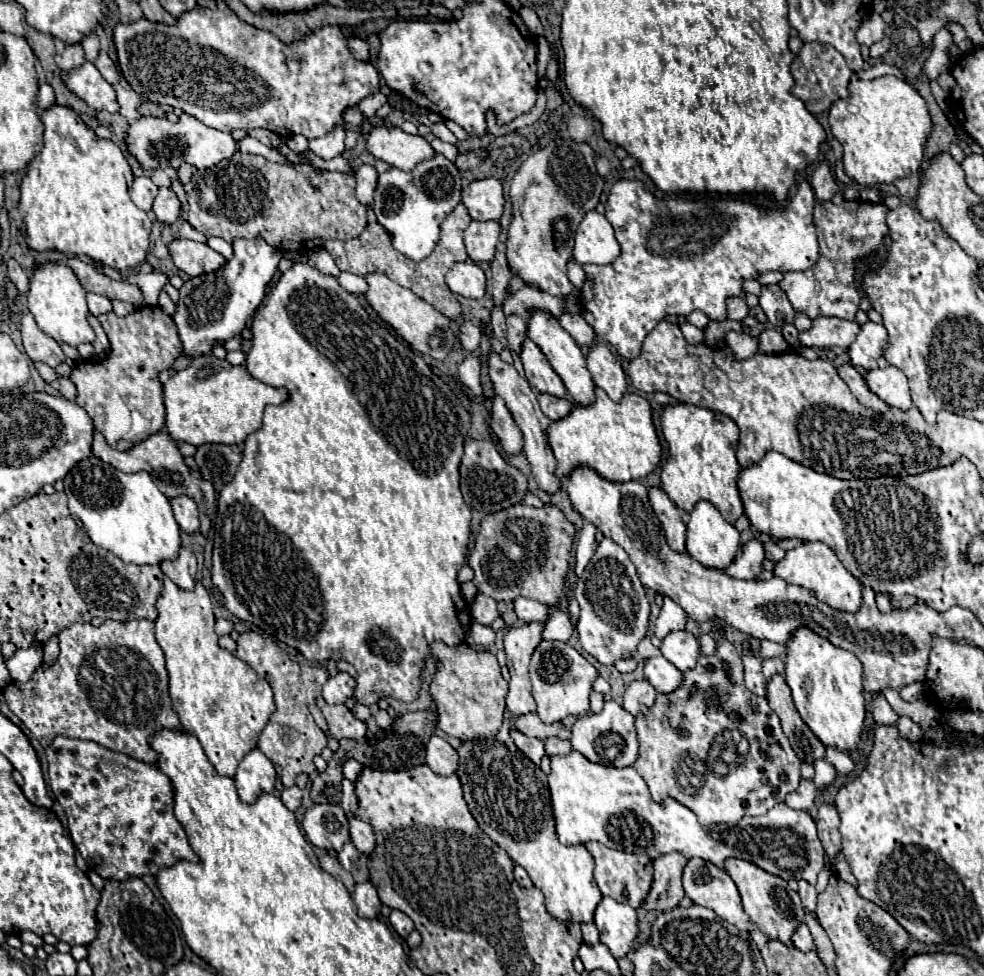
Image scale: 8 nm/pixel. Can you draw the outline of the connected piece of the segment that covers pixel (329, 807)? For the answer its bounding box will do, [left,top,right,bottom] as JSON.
[302,804,350,852]

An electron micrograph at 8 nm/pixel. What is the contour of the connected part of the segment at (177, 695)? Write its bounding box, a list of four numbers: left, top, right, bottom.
[156,578,276,776]

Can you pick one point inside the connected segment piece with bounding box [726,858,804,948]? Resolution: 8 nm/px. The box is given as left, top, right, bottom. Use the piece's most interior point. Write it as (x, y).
(774, 908)

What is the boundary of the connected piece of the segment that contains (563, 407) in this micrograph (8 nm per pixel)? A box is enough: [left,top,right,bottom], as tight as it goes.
[538,394,572,420]

